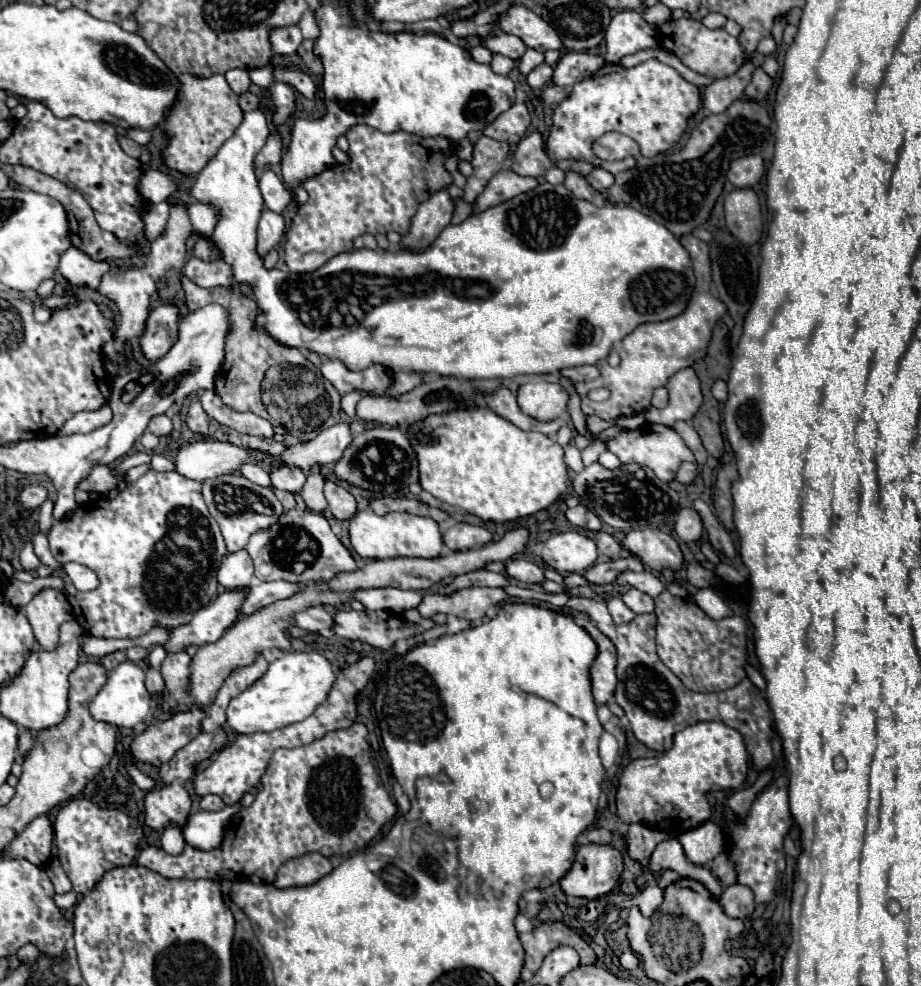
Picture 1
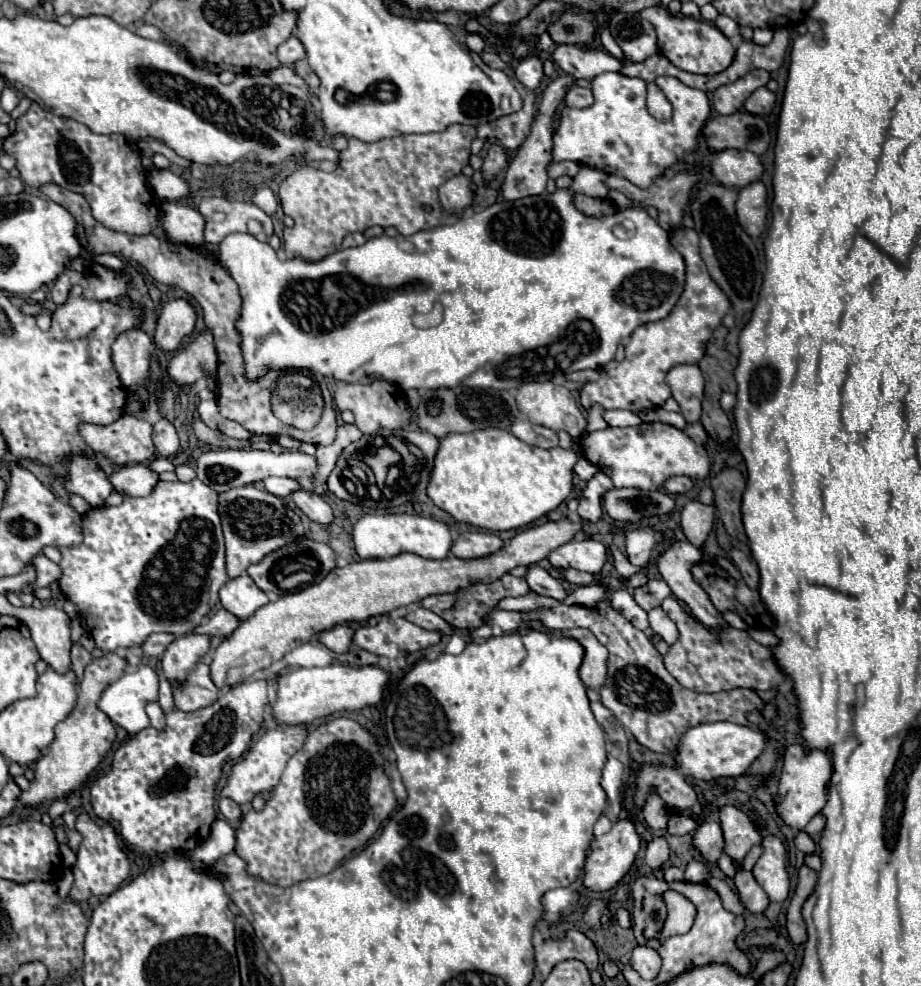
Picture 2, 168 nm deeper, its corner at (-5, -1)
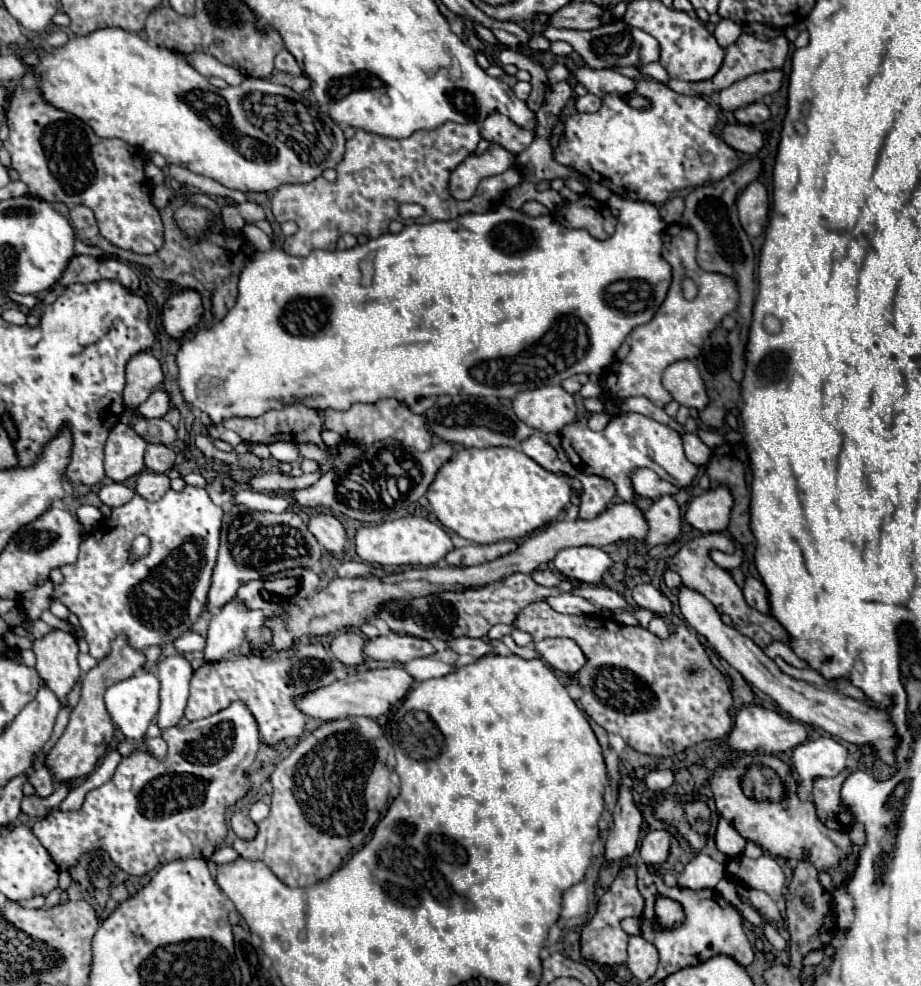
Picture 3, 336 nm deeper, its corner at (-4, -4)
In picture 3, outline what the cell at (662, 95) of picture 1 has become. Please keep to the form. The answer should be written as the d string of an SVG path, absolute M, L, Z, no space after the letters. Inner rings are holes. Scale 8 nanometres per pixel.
M651 78L637 80L637 90L653 102L651 110L635 110L619 96L607 94L599 112L569 116L563 132L567 152L555 150L555 160L587 178L591 168L609 182L613 192L625 192L655 206L665 204L671 192L699 186L699 176L715 182L737 168L739 158L735 150L709 128L717 124L717 112L701 96L681 96ZM703 152L715 154L711 166L703 166Z

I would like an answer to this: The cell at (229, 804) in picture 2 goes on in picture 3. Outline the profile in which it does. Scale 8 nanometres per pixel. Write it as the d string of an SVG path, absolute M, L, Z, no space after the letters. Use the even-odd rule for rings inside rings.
M235 812L231 816L231 828L237 834L237 838L241 838L241 840L253 840L257 836L257 824L241 812Z

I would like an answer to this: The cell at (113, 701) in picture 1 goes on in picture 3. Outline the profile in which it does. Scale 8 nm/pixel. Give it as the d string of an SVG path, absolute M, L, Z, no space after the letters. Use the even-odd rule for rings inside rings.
M139 672L127 680L113 684L105 692L105 704L115 726L125 734L125 738L141 740L145 738L145 732L159 710L159 680L151 672Z

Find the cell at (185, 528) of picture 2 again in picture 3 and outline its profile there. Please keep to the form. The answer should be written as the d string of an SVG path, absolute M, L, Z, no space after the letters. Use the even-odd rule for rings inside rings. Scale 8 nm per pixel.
M185 486L183 492L169 490L161 500L149 502L143 496L135 494L133 500L125 506L113 510L111 518L101 520L105 526L89 534L79 548L79 560L71 566L63 566L61 574L65 582L55 586L53 600L59 600L79 618L83 628L83 638L89 644L89 654L97 660L103 660L109 652L111 642L119 634L127 634L131 646L137 650L149 648L153 644L167 644L185 634L191 624L203 612L203 604L207 602L207 588L211 584L211 568L217 560L219 550L219 530L223 524L223 510L215 506L209 494L203 488ZM139 534L151 538L151 552L147 560L139 560L139 564L131 564L127 560L127 548L131 540Z

